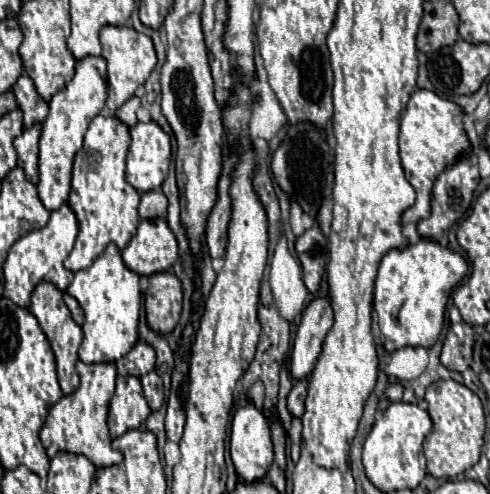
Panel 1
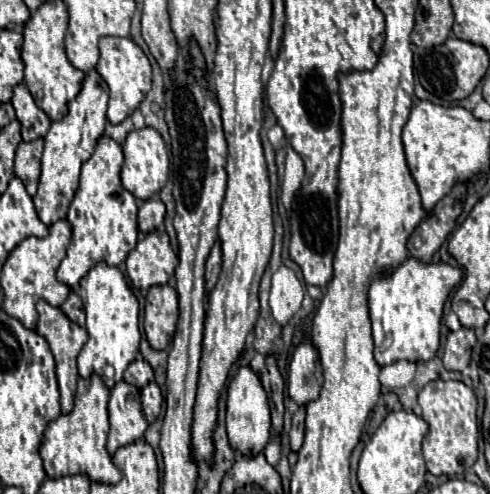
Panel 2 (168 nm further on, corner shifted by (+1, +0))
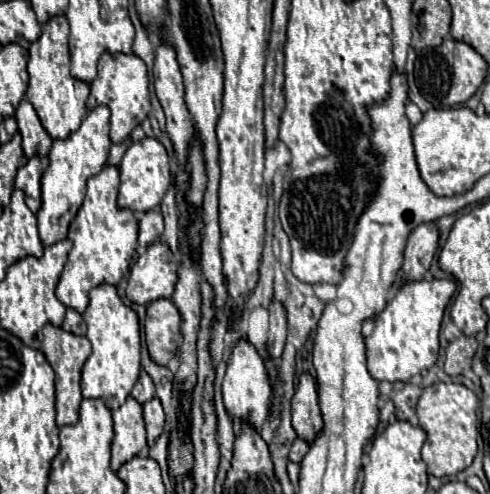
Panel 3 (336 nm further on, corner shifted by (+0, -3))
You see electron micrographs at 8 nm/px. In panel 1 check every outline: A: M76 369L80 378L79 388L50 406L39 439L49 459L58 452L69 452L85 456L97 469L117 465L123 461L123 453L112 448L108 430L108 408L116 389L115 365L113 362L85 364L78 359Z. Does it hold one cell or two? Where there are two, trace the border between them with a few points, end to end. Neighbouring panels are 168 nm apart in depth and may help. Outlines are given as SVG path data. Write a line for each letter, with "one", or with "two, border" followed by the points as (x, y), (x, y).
A: one

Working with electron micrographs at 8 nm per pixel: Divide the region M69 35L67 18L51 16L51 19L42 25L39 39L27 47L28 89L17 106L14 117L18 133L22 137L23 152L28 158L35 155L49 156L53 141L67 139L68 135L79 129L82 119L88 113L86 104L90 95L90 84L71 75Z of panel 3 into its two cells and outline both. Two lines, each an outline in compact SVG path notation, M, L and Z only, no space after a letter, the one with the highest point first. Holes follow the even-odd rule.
M51 16L42 25L39 39L28 45L29 75L28 89L24 95L41 120L43 129L51 139L67 139L68 135L79 129L80 123L88 113L87 99L90 95L90 84L72 77L69 51L70 28L65 16Z
M27 99L21 100L14 117L18 125L18 133L22 137L22 148L26 157L49 156L54 139L47 135L35 108Z

